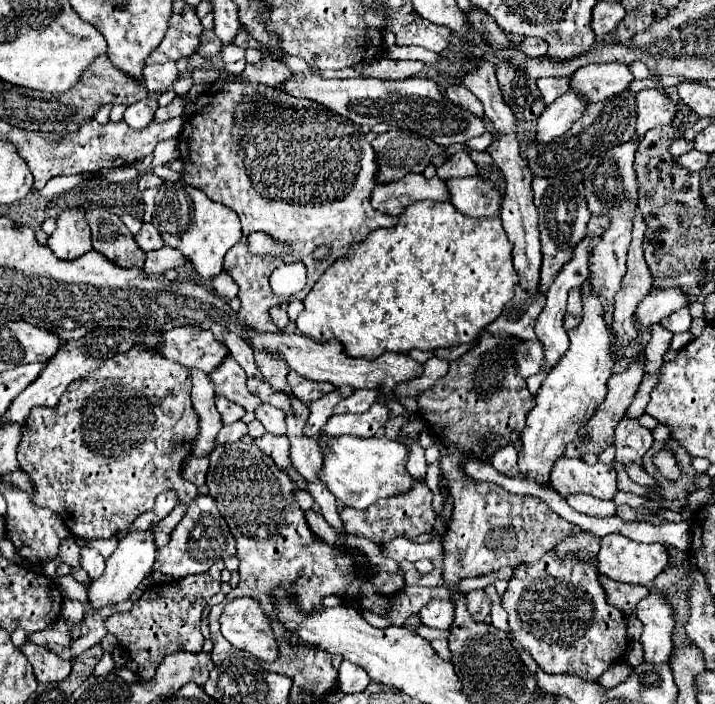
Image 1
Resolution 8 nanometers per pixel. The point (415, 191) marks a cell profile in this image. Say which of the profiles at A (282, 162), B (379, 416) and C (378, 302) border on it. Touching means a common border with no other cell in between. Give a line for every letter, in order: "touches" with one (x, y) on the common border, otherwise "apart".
A: touches (378, 209)
B: apart
C: touches (423, 200)

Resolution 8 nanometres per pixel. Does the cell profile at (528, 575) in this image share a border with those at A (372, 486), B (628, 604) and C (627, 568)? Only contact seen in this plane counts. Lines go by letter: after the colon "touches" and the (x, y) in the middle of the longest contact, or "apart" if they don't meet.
A: apart
B: touches (606, 598)
C: touches (597, 565)

